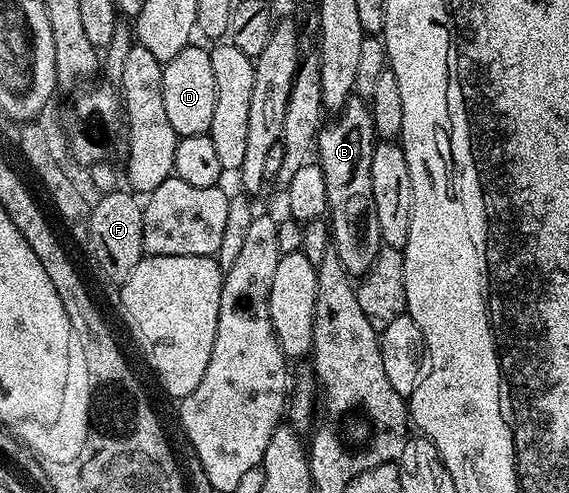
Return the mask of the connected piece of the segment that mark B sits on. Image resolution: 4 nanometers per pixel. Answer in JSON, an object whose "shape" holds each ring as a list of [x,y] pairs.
{"shape":[[[355,95],[349,97],[333,117],[336,118],[321,128],[315,152],[318,157],[320,153],[318,164],[326,175],[331,244],[338,259],[342,259],[342,267],[346,267],[353,278],[359,279],[370,271],[382,248],[378,211],[374,211],[374,187],[370,187],[370,159],[378,138],[371,108]]]}

